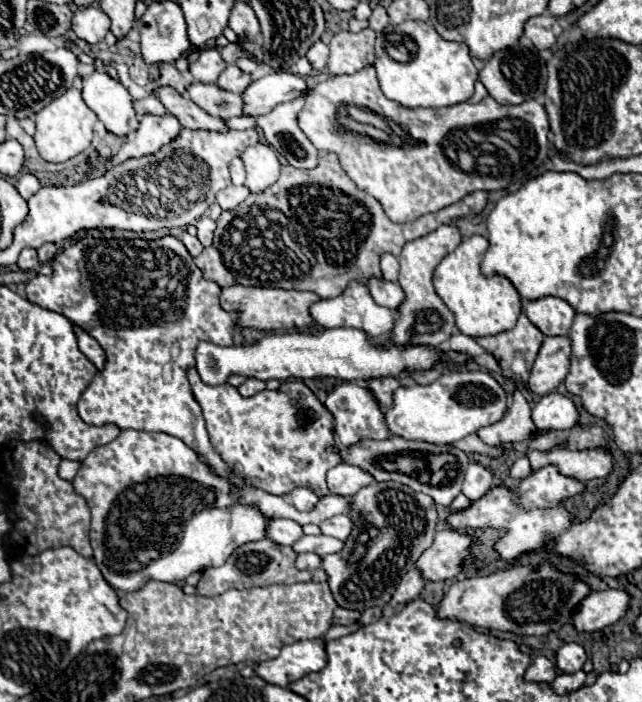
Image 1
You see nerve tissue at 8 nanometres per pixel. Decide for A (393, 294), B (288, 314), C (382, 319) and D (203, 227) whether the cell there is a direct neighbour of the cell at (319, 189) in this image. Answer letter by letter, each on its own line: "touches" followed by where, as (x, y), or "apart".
A: touches (373, 276)
B: touches (274, 287)
C: touches (344, 289)
D: touches (213, 235)

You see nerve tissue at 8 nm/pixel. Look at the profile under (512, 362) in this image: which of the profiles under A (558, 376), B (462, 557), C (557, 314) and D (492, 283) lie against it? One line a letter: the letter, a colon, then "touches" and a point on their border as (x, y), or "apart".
A: touches (535, 360)
B: apart
C: touches (534, 325)
D: touches (502, 331)

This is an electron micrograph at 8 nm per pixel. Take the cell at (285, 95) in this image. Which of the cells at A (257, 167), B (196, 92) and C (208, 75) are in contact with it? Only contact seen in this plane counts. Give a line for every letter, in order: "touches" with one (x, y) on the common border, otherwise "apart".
A: apart
B: touches (242, 103)
C: apart

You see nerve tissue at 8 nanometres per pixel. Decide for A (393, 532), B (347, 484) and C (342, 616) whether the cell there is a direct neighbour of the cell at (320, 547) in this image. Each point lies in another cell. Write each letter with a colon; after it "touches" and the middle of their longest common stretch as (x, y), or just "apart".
A: touches (336, 552)
B: apart
C: apart

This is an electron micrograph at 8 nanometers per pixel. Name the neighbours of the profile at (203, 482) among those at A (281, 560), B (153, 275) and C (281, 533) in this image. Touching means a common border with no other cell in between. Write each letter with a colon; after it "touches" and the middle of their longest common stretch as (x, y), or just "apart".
A: touches (231, 553)
B: touches (205, 463)
C: touches (267, 527)

